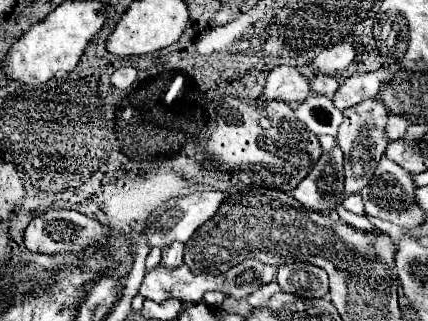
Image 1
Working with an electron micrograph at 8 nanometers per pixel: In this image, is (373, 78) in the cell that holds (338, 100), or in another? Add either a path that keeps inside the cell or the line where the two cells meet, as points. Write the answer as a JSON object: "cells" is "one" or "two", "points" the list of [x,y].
{"cells":"one","points":[[357,84]]}

